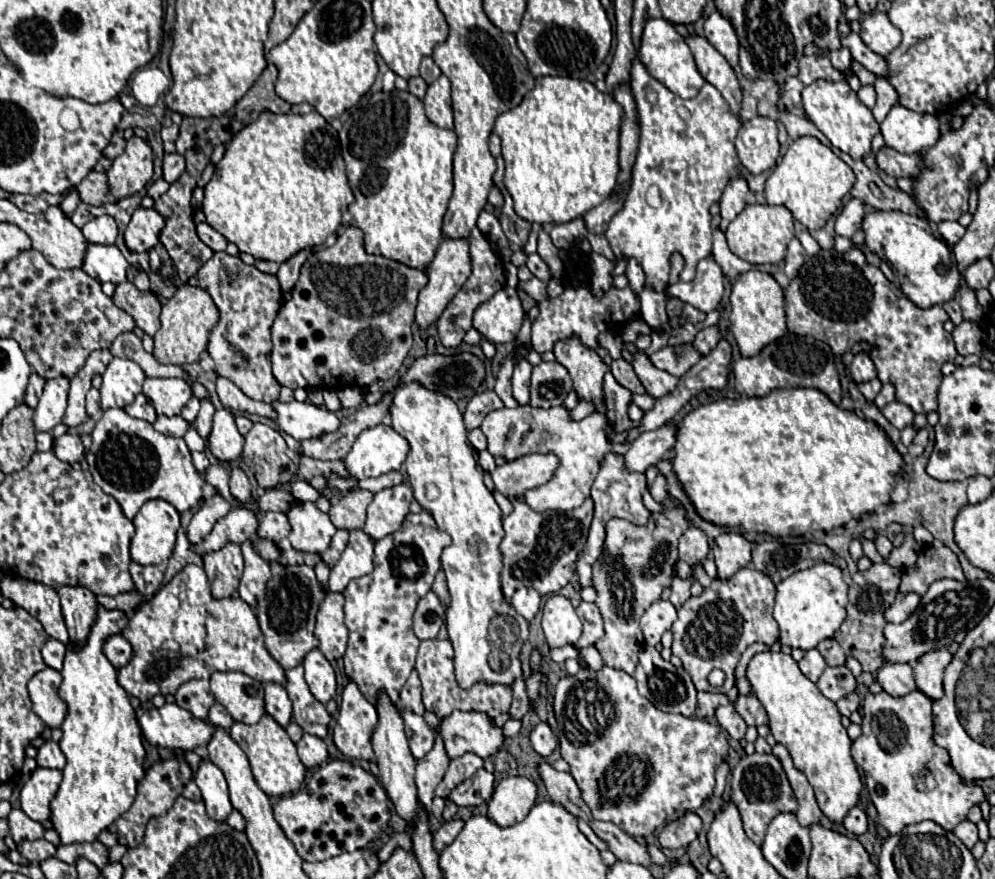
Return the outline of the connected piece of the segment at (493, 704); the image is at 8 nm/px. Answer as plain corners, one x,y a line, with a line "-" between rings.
424,640
420,642
418,648
418,658
416,658
416,670
422,680
422,702
426,710
434,712
440,718
446,718
454,710
464,710
464,712
484,712
492,717
498,714
507,713
512,702
512,684
488,684
488,682
476,682
476,686
464,690
458,686
456,676
454,676
454,650
452,642
448,640

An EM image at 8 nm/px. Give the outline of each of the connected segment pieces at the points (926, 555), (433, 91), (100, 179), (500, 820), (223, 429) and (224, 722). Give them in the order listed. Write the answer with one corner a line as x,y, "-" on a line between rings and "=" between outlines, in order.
938,542
920,552
918,562
902,572
900,592
916,592
918,596
922,596
926,594
928,586
940,578
952,578
962,582
964,574
958,556
952,550
948,550
948,546
=
440,76
434,84
428,86
426,98
426,116
430,122
434,122
440,128
452,130
452,100
450,100
450,80
446,76
=
90,170
88,176
76,186
80,198
86,202
86,204
92,204
92,206
100,206
104,202
104,198
108,196
108,182
106,182
106,174
104,172
96,172
96,170
=
508,776
496,786
488,802
488,818
492,818
498,826
518,824
528,816
536,800
538,786
530,778
=
228,408
216,410
214,426
212,426
212,432
208,436
208,444
210,444
212,454
220,462
236,460
242,454
244,438
238,432
238,428
234,424
234,414
=
218,702
210,708
208,720
210,720
214,726
220,726
220,728
224,728
224,730
228,730
228,728
234,724
232,716
230,716
230,714
226,712
226,708
224,708
222,704
218,704

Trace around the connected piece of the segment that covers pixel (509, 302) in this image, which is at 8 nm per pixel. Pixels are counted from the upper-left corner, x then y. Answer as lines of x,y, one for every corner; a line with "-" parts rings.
502,288
474,312
474,328
492,344
514,342
524,322
524,310
516,288

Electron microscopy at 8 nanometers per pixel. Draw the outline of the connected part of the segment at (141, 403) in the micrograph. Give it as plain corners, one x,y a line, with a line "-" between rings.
138,394
132,404
124,406
124,410
126,410
130,416
140,418
140,420
146,420
146,422
150,422
150,424
154,424
154,420
156,420
156,412
154,412
152,404
148,402
148,398
146,398
144,394

